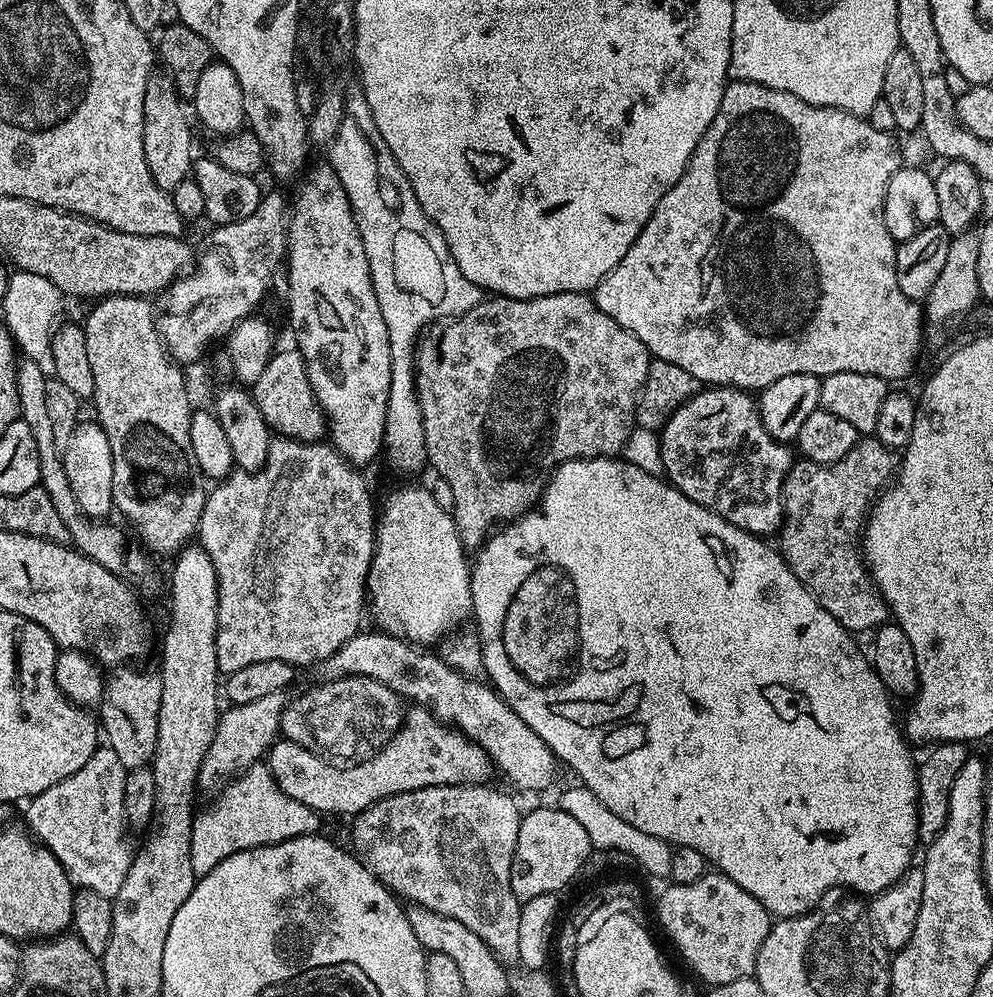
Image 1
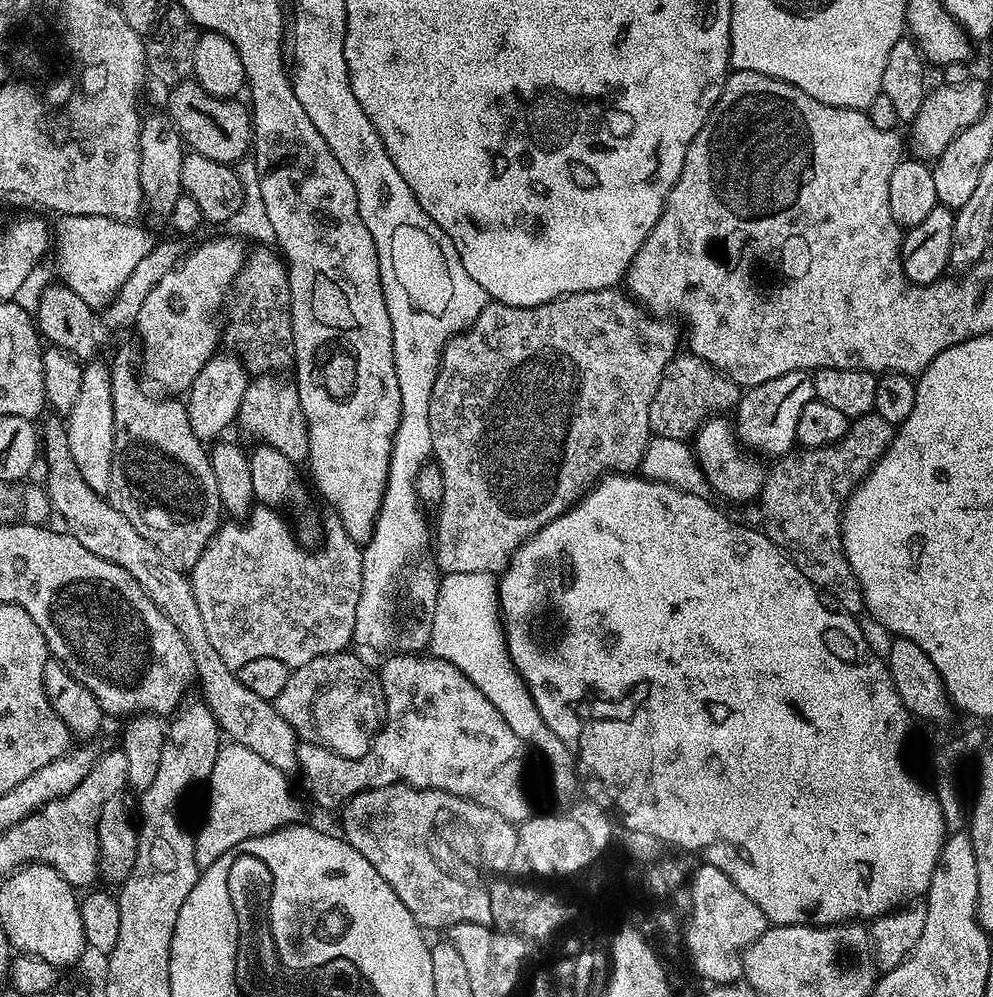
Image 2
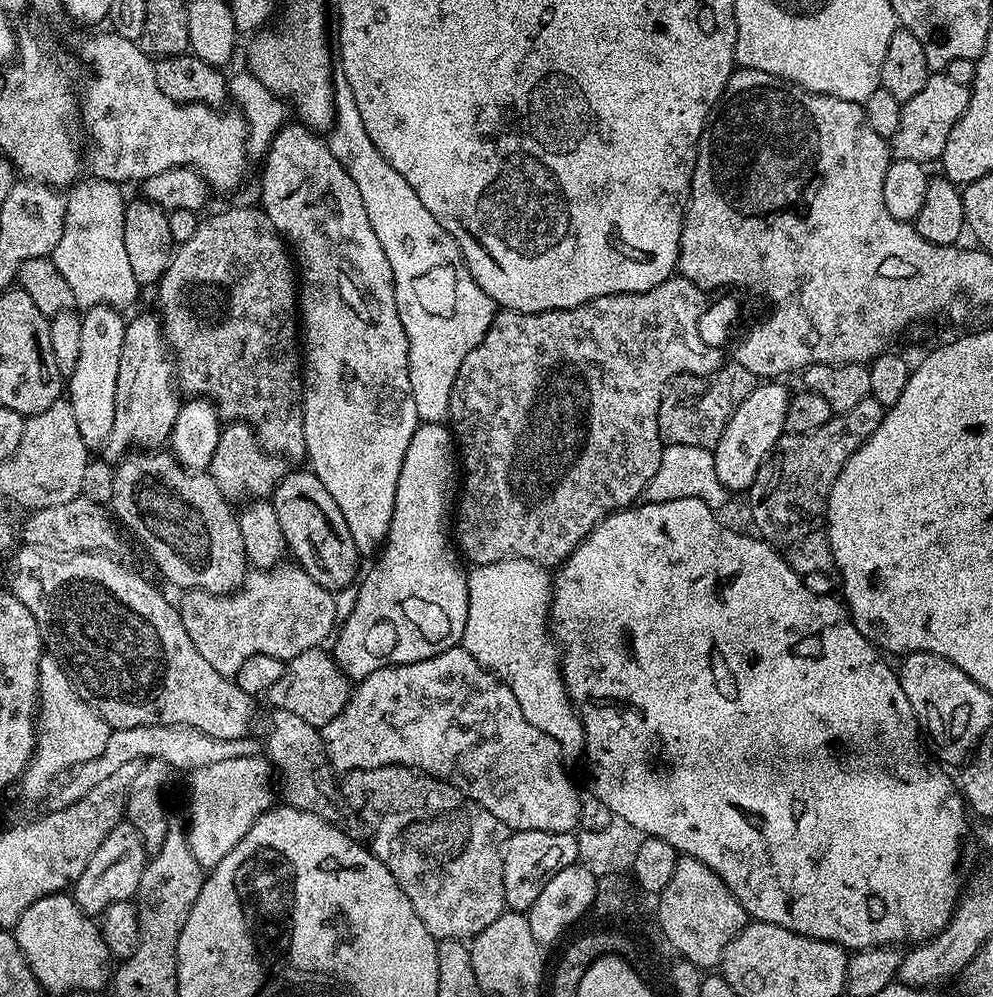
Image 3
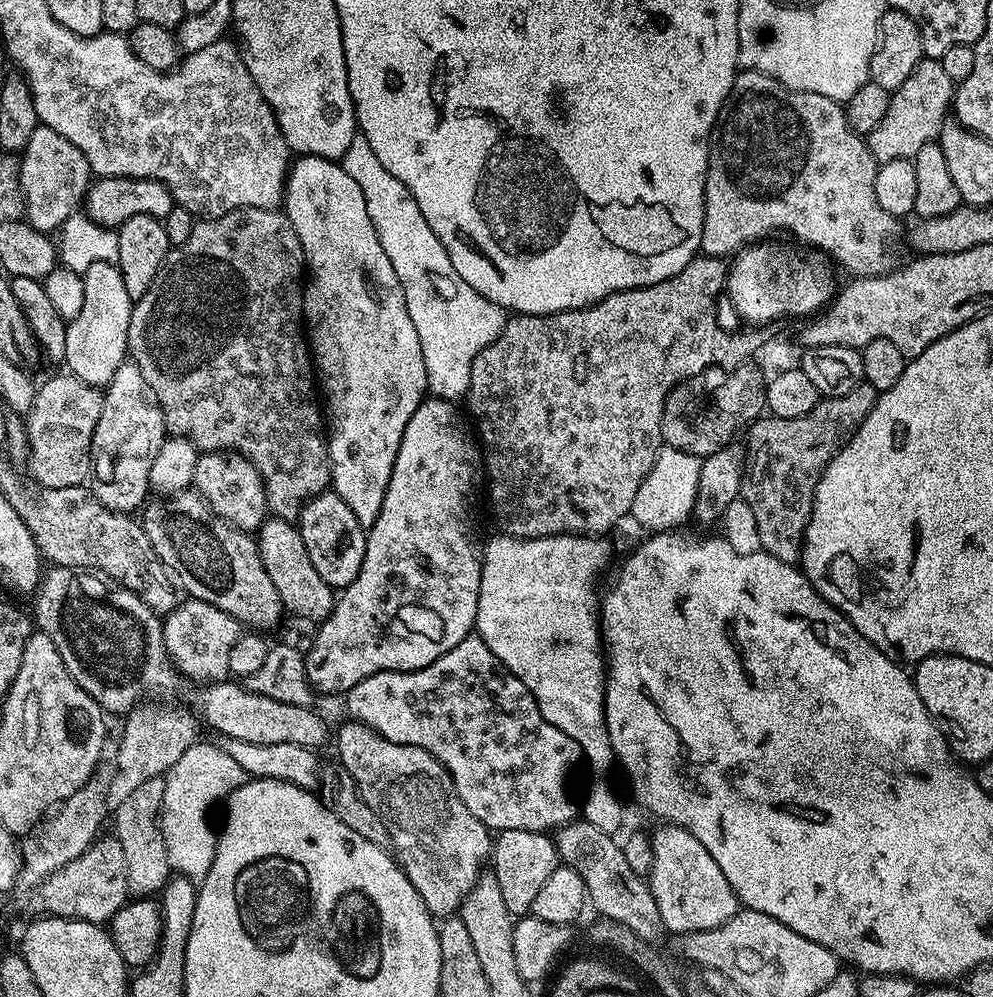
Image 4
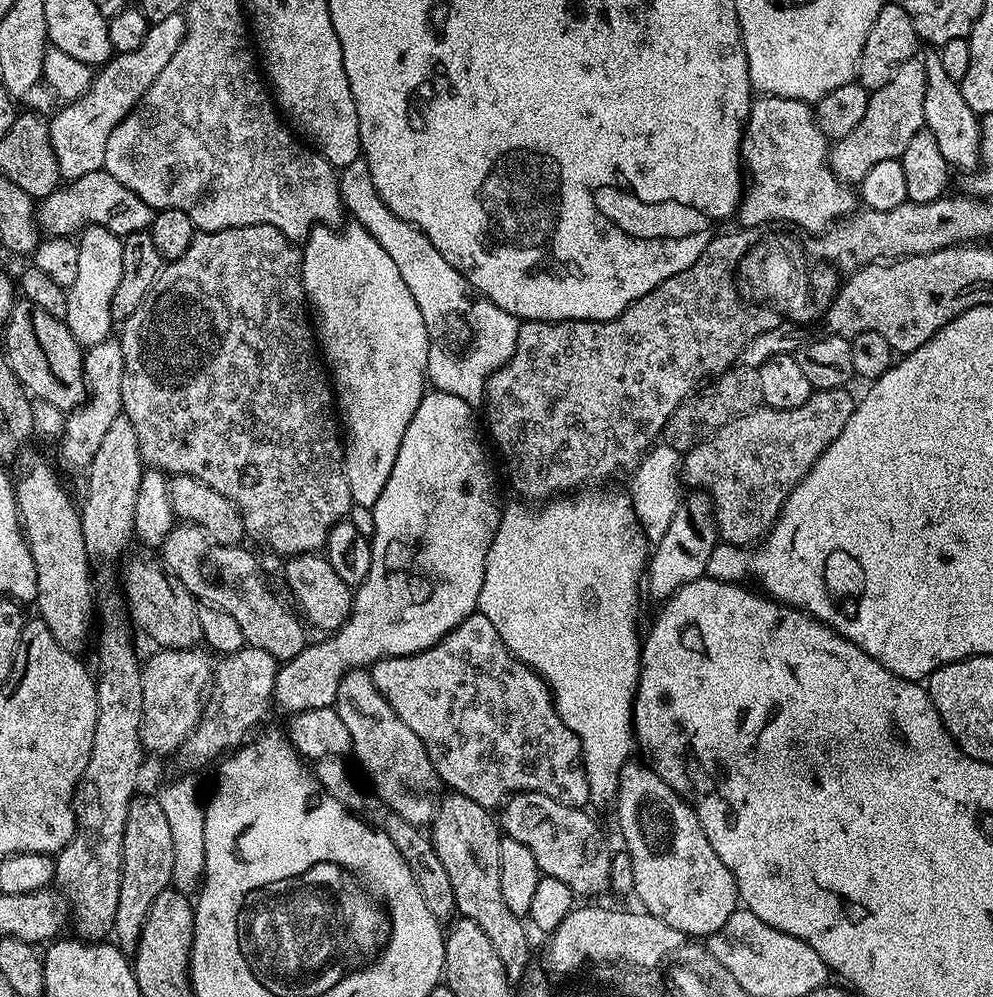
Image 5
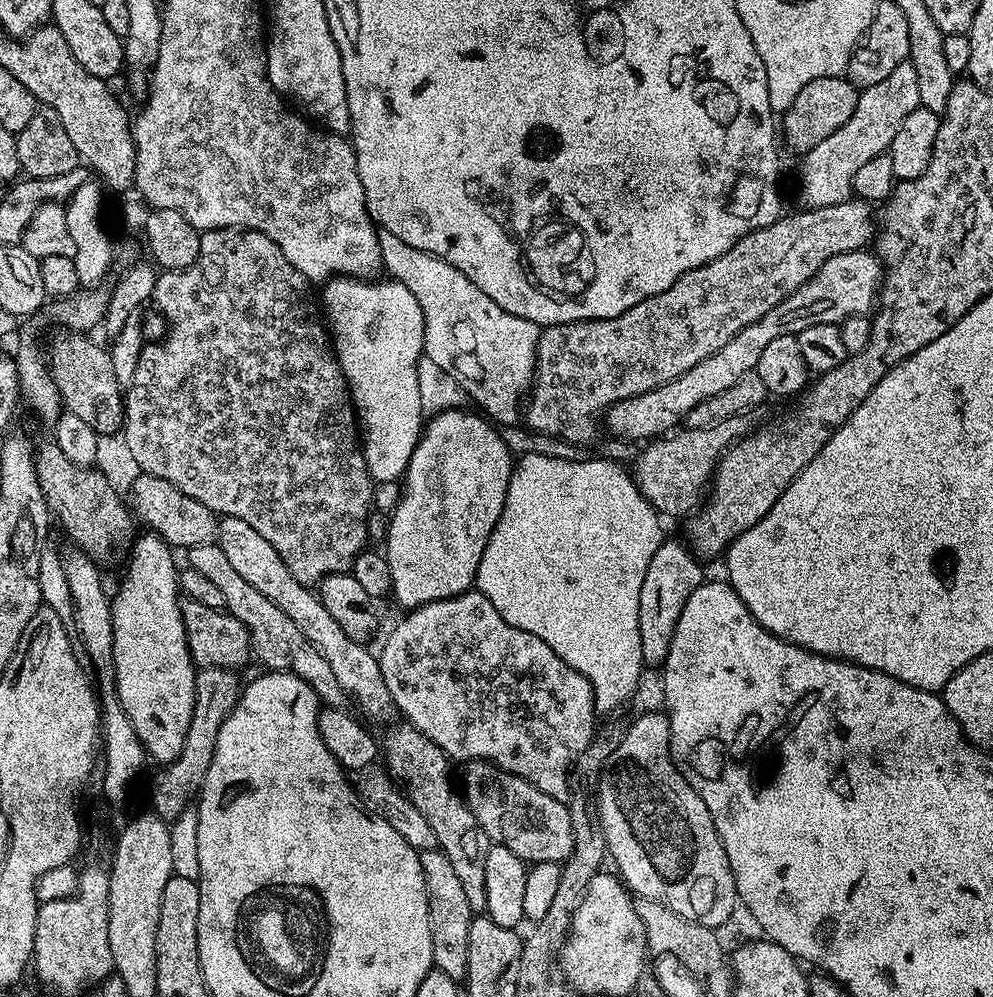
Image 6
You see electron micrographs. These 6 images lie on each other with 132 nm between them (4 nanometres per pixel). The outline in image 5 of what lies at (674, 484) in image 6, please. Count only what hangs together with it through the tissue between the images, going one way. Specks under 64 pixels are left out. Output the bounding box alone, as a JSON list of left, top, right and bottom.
[682,387,858,546]

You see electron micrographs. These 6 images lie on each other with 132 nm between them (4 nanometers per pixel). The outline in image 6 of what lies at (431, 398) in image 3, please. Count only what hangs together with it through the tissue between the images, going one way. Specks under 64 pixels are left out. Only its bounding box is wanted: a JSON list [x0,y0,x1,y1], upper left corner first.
[380,231,541,426]

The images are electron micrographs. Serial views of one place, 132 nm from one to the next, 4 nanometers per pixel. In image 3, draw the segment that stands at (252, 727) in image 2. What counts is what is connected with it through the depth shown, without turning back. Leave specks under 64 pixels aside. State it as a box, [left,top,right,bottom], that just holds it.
[262,708,338,821]

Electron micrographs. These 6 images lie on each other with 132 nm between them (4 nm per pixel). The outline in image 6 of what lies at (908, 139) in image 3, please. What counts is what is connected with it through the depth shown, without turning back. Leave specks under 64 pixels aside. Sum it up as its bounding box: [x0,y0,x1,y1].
[800,62,919,208]

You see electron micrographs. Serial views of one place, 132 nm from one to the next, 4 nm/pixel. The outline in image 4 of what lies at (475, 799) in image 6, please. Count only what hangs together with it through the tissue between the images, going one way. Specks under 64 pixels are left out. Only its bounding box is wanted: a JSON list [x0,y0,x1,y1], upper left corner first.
[555,818,666,942]

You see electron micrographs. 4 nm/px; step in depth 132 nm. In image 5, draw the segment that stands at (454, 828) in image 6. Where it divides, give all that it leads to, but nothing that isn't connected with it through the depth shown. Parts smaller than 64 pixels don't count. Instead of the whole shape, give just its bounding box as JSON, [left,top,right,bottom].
[430,791,530,980]

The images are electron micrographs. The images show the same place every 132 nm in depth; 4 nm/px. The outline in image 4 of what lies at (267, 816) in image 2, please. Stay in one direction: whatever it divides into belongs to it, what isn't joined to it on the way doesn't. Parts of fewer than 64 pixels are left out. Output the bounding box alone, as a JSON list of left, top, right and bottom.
[160,742,246,886]

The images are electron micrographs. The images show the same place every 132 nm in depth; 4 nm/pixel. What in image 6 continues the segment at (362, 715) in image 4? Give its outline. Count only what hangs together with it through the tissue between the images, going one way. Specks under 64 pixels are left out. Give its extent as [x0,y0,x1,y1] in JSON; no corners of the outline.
[378,590,598,801]

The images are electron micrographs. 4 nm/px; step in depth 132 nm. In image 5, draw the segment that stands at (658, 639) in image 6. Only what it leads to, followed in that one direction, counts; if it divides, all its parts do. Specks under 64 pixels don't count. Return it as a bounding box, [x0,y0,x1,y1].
[646,490,718,602]

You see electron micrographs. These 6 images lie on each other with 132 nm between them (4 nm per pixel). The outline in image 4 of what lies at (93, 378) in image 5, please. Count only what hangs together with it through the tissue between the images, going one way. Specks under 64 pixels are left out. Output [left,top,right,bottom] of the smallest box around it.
[24,374,101,489]

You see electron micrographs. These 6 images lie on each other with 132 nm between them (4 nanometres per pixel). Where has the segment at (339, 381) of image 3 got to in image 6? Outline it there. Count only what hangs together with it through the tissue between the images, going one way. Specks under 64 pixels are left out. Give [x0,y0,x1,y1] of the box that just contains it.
[322,276,426,485]

